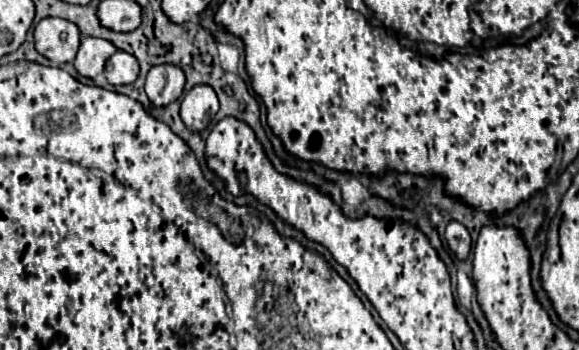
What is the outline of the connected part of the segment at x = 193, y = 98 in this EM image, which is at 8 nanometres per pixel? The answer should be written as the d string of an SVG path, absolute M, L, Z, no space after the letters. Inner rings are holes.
M195 85L181 103L181 119L191 131L207 129L219 111L219 101L211 85Z

